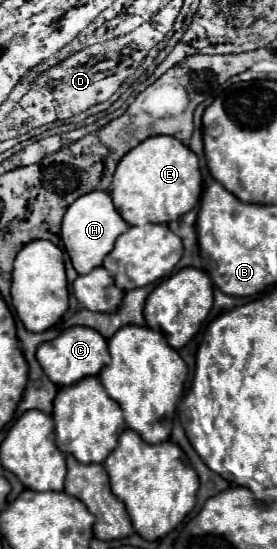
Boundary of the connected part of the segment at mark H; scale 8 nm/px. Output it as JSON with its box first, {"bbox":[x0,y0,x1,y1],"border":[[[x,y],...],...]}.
{"bbox":[61,190,129,274],"border":[[[93,190],[89,194],[83,194],[83,198],[77,198],[63,216],[63,228],[61,238],[65,242],[65,250],[73,262],[73,268],[77,274],[87,274],[95,266],[103,264],[103,258],[113,250],[115,240],[129,228],[129,224],[121,218],[121,214],[115,210],[109,192]]]}

